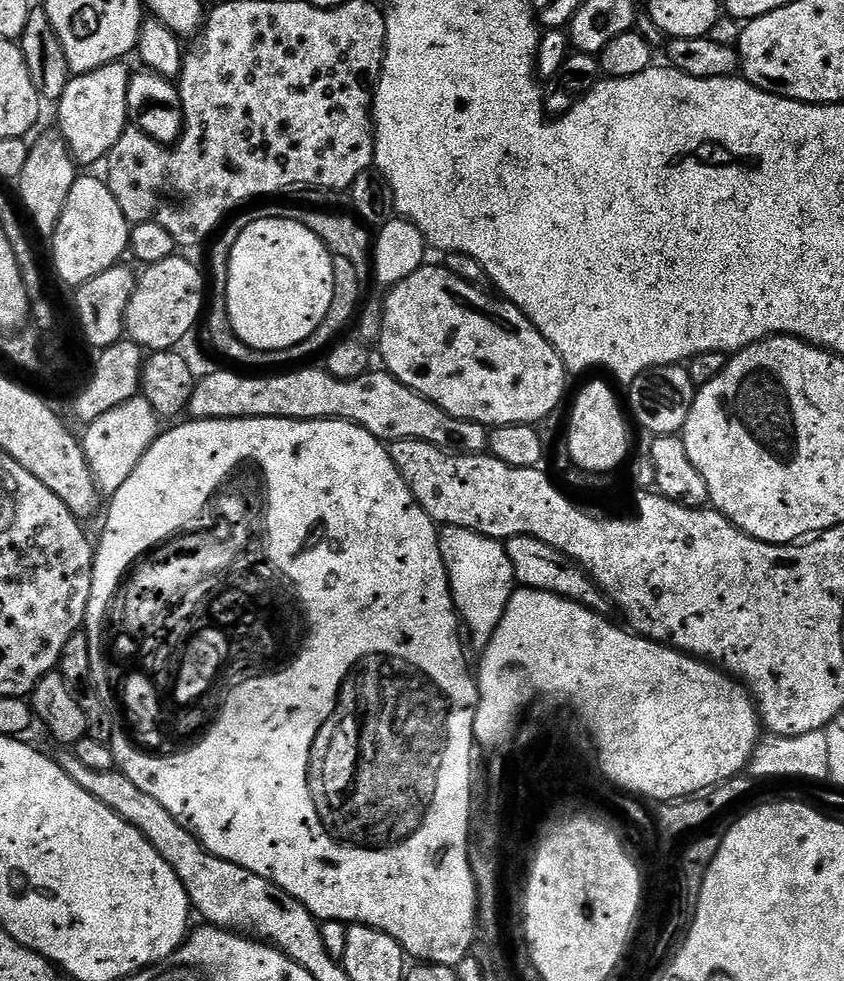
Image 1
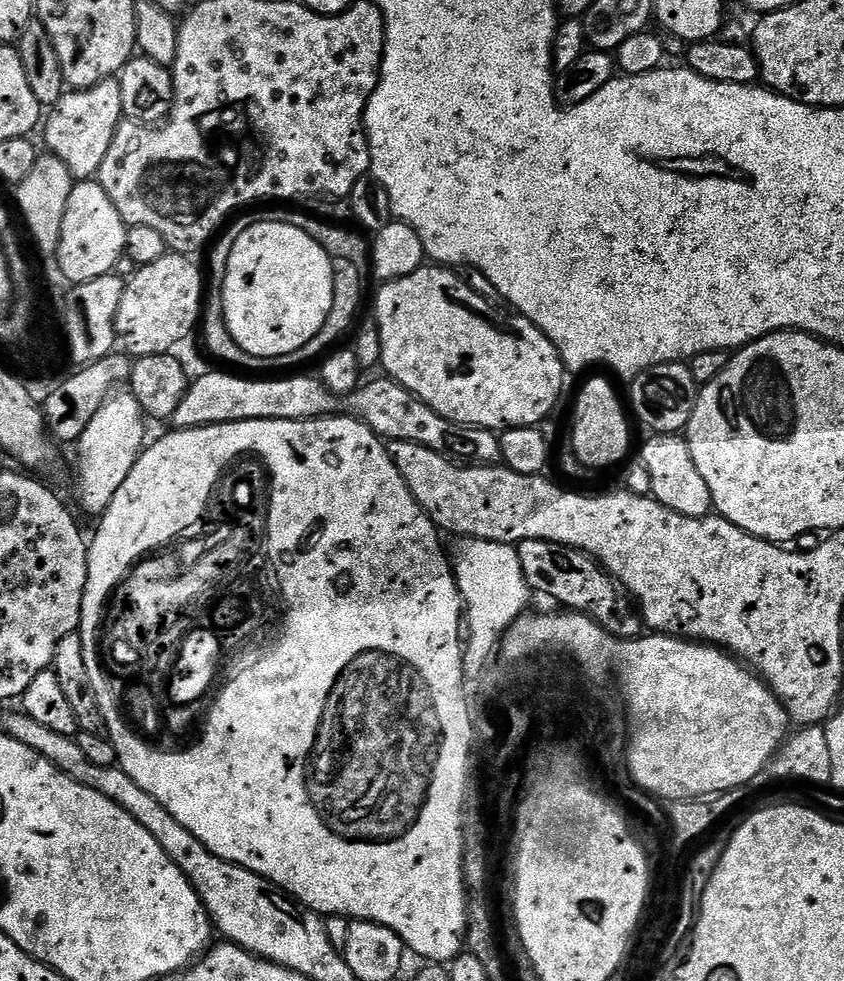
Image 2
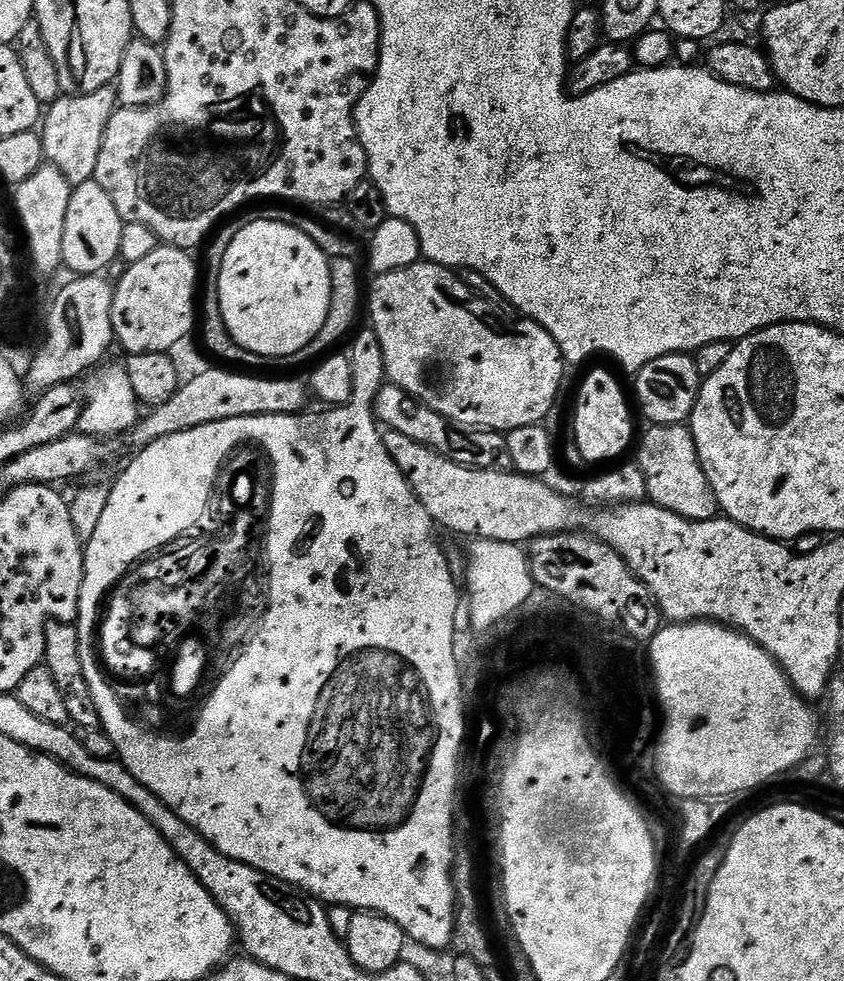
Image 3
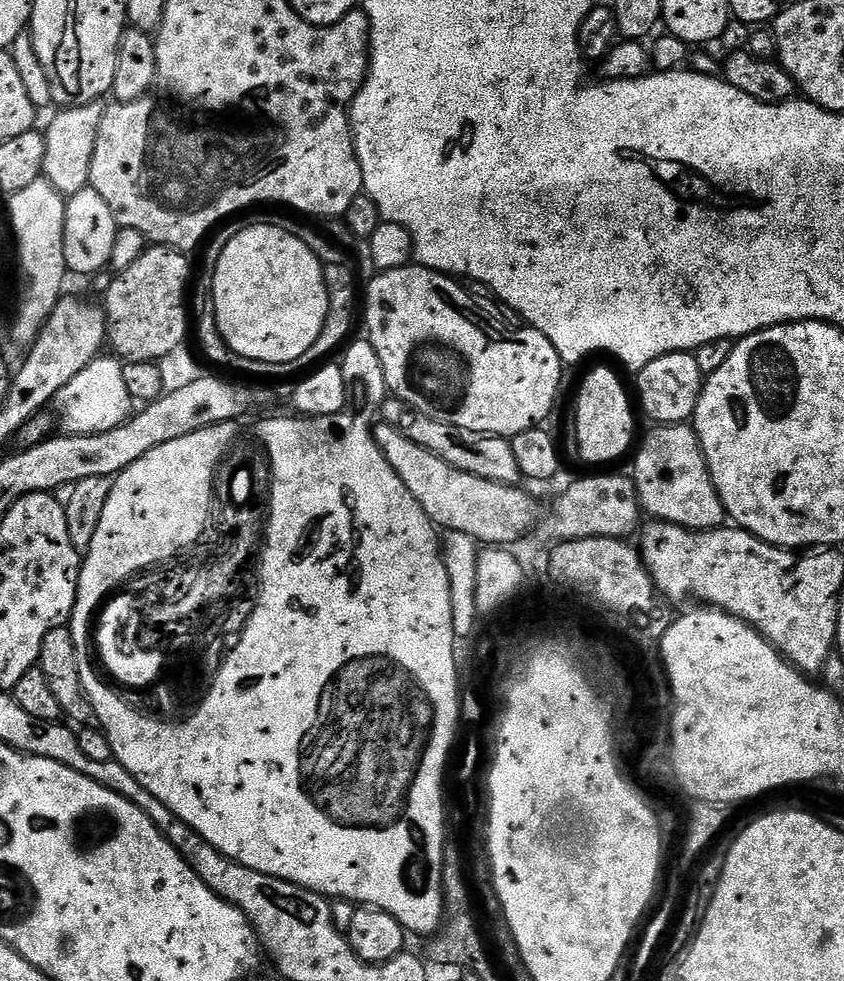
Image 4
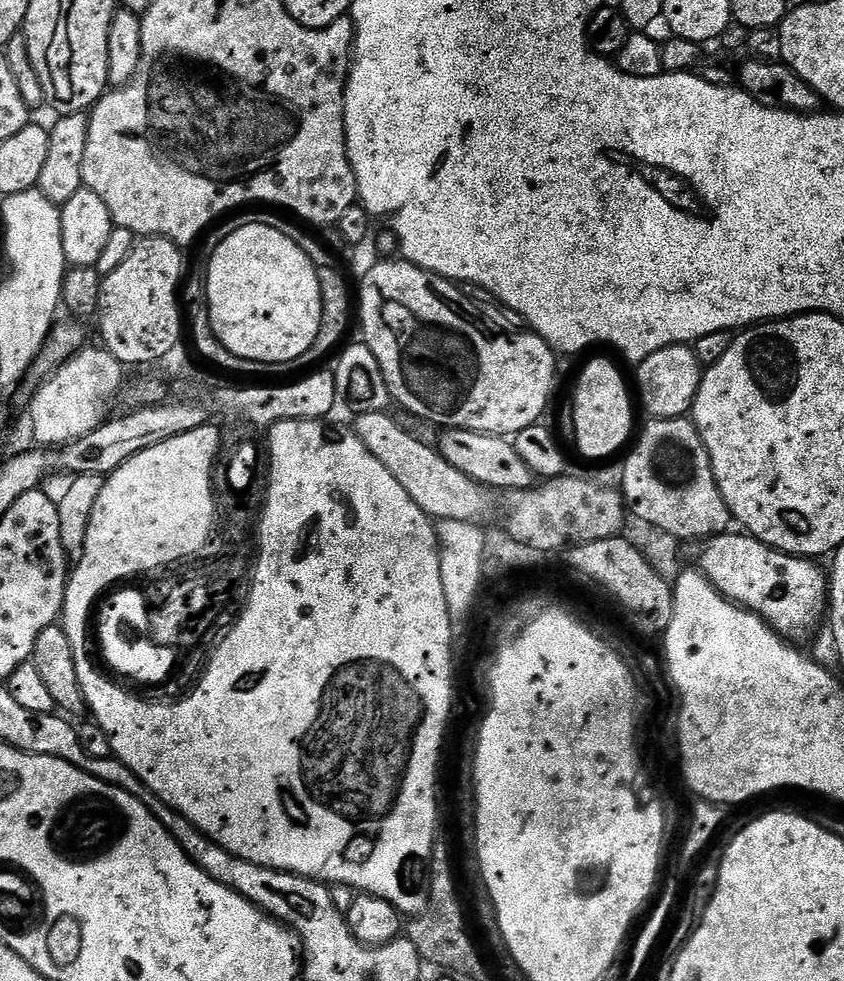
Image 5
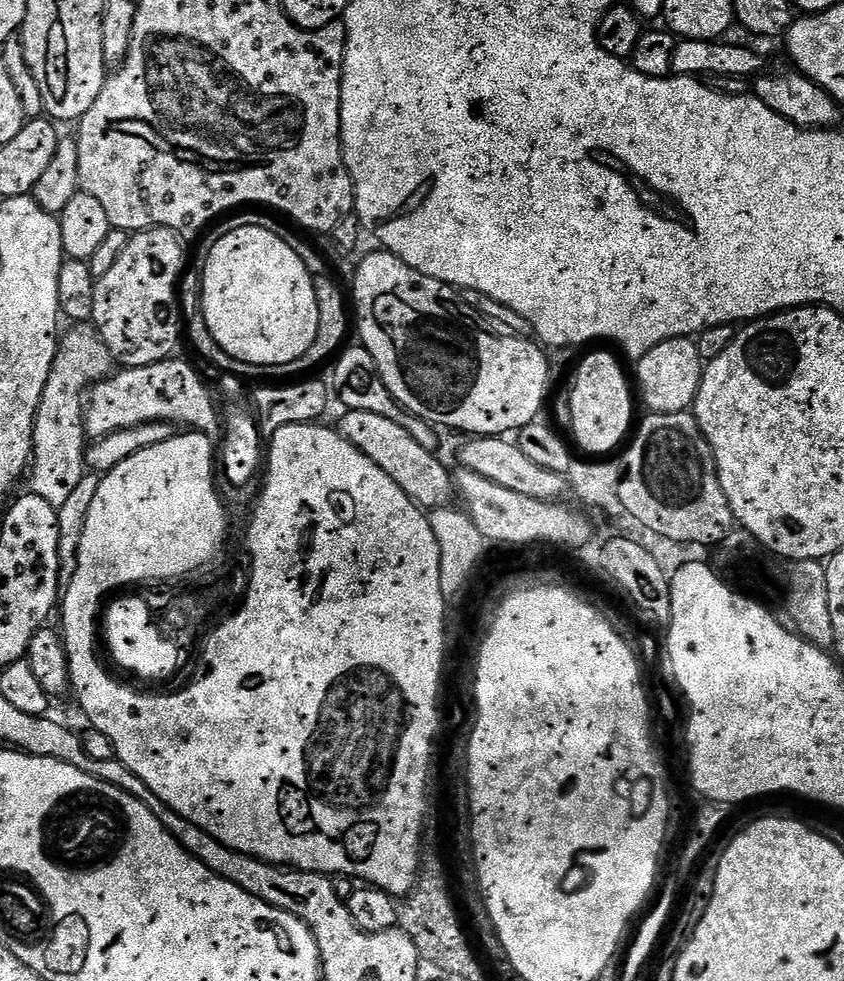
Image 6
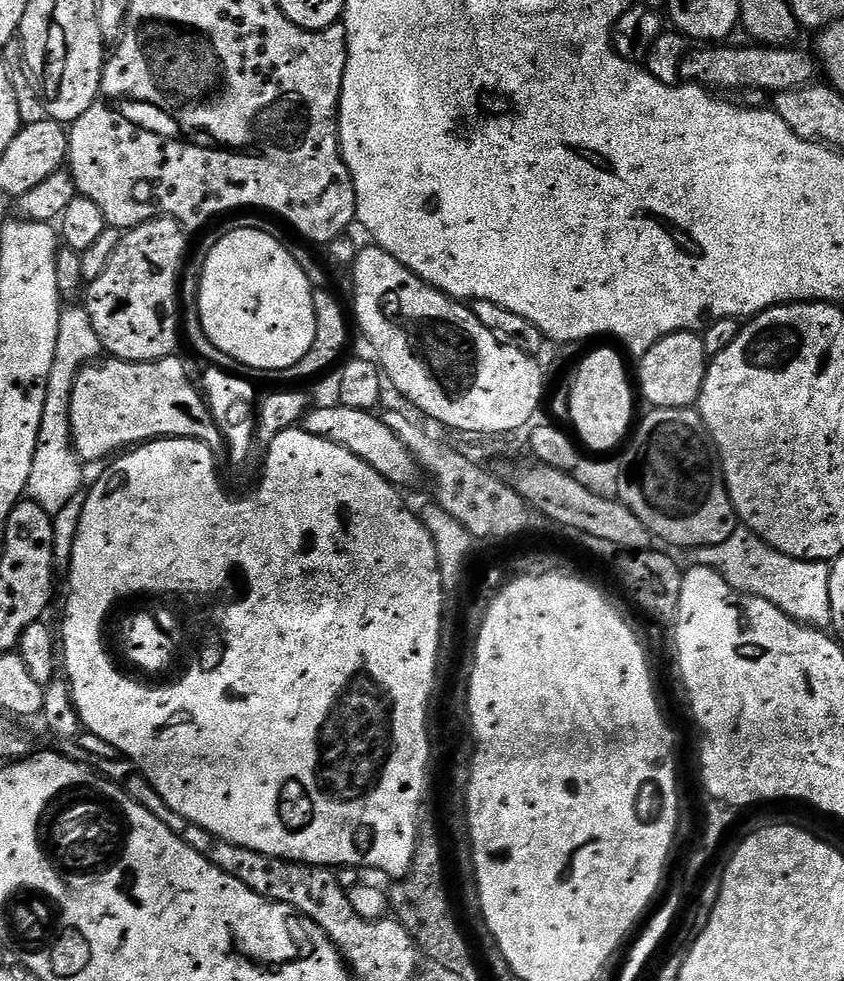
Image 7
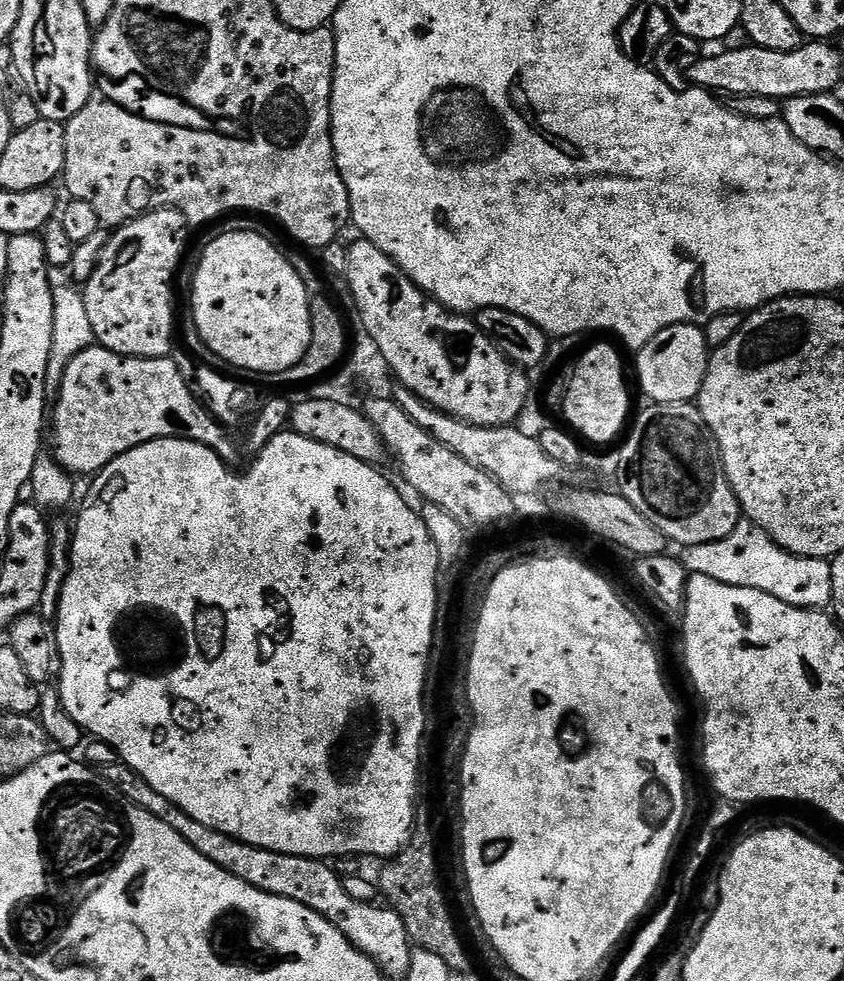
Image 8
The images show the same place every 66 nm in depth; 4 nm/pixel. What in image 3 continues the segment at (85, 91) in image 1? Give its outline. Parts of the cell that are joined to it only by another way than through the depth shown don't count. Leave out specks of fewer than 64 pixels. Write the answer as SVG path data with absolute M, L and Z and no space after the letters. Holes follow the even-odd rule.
M112 86L94 90L94 94L64 94L53 104L47 105L42 116L40 132L44 143L44 159L60 171L68 184L84 184L95 177L98 150L102 150L106 126L110 126L110 118L115 114L117 107L116 89Z

